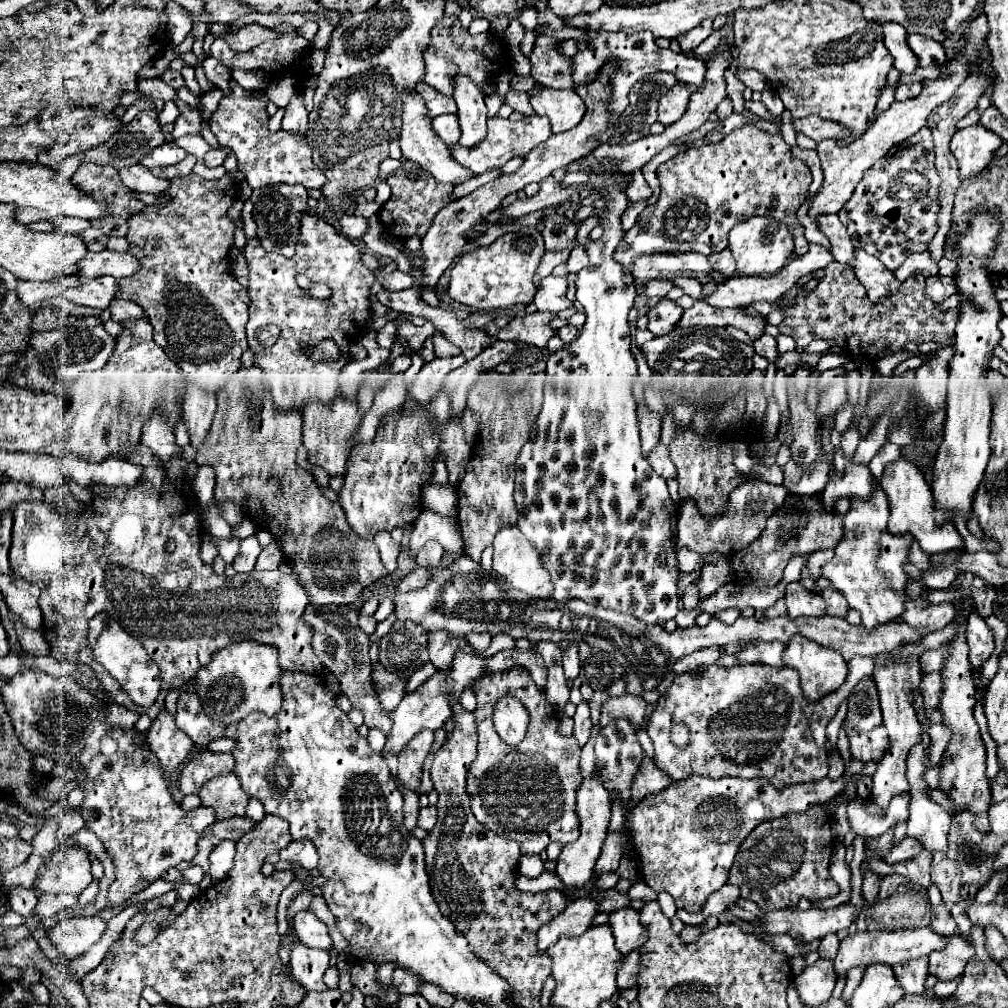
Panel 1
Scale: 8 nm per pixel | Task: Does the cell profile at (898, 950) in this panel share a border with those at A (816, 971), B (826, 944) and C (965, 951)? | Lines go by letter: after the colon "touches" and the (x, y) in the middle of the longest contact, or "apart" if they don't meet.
A: touches (834, 968)
B: touches (837, 950)
C: touches (942, 949)

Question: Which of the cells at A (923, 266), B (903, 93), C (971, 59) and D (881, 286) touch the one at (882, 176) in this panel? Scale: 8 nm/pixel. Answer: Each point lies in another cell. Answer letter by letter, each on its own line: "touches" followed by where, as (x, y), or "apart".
A: touches (906, 258)
B: apart
C: touches (874, 163)
D: touches (877, 258)

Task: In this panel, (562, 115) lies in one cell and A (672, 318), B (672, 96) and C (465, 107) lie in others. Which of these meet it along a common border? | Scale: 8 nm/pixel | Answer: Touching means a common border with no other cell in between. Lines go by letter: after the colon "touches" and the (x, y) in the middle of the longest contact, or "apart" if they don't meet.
A: apart
B: apart
C: apart

